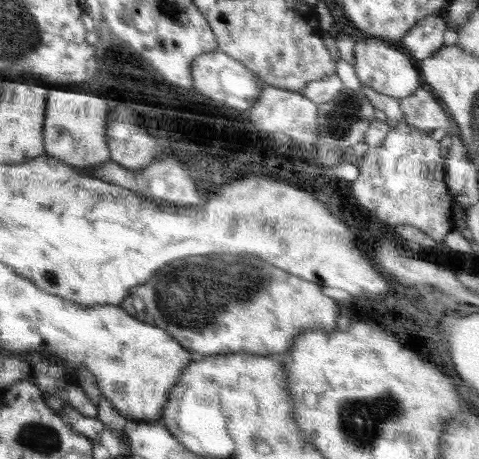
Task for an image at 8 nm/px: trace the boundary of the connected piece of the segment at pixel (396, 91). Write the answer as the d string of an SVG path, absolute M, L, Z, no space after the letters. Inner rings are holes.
M377 37L358 42L354 46L352 66L356 76L360 79L360 83L374 91L397 99L410 96L420 87L418 83L420 80L419 70L416 70L416 66L412 62L412 57L402 50L398 44L386 40L382 42Z

